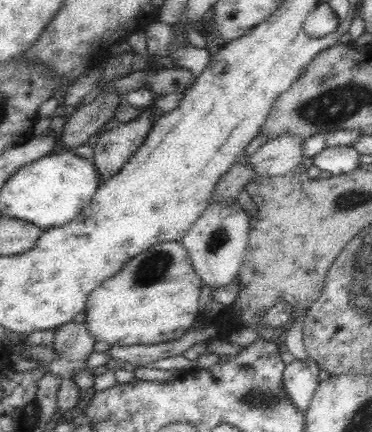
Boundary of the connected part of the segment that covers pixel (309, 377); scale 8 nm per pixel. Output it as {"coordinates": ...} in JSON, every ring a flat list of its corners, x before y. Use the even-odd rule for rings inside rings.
{"coordinates":[[294,360,282,370,282,387,290,397,292,407,305,412,318,384,318,365,316,361]]}

